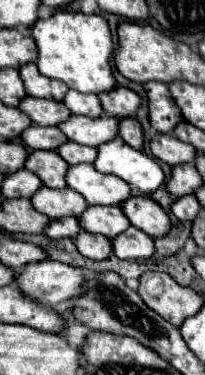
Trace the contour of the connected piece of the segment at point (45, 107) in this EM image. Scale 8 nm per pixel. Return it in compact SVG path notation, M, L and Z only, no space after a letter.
M26 96L26 100L22 100L18 108L26 112L32 118L32 122L38 126L58 126L60 122L68 120L72 114L62 102L34 98L34 96Z

